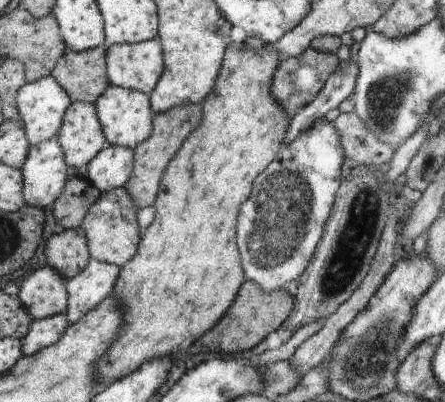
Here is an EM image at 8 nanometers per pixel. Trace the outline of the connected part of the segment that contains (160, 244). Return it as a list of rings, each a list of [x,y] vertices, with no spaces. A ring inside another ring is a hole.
[[[247,38],[244,41],[234,43],[232,42],[230,46],[226,48],[224,53],[222,65],[220,68],[220,73],[214,82],[214,87],[212,91],[208,94],[208,97],[203,101],[203,111],[202,119],[198,124],[198,127],[188,135],[186,141],[182,144],[182,147],[176,152],[176,155],[168,163],[168,167],[164,170],[162,174],[162,179],[160,180],[160,191],[155,199],[156,213],[154,220],[148,226],[146,231],[141,237],[140,243],[135,257],[130,260],[124,267],[120,268],[120,273],[118,274],[116,285],[114,286],[114,295],[116,299],[122,303],[124,307],[124,337],[122,337],[122,329],[118,333],[118,339],[112,343],[110,351],[98,361],[98,381],[104,385],[104,381],[108,381],[106,385],[109,385],[112,381],[116,379],[122,379],[134,371],[140,369],[140,365],[150,361],[150,359],[158,359],[158,357],[166,357],[166,355],[177,354],[177,349],[180,347],[180,343],[192,333],[192,335],[202,335],[206,331],[212,329],[218,320],[228,311],[228,308],[236,295],[238,295],[238,290],[243,282],[246,280],[244,277],[244,269],[240,267],[240,255],[238,255],[238,249],[236,249],[236,215],[238,215],[238,207],[250,197],[250,189],[252,189],[252,181],[262,173],[269,166],[269,163],[274,161],[276,154],[283,147],[286,141],[286,132],[288,131],[288,124],[291,118],[288,113],[276,103],[270,87],[272,87],[272,79],[274,79],[274,74],[278,69],[281,61],[286,59],[286,55],[279,55],[278,51],[274,49],[266,49],[268,44],[264,44],[256,38]]]

